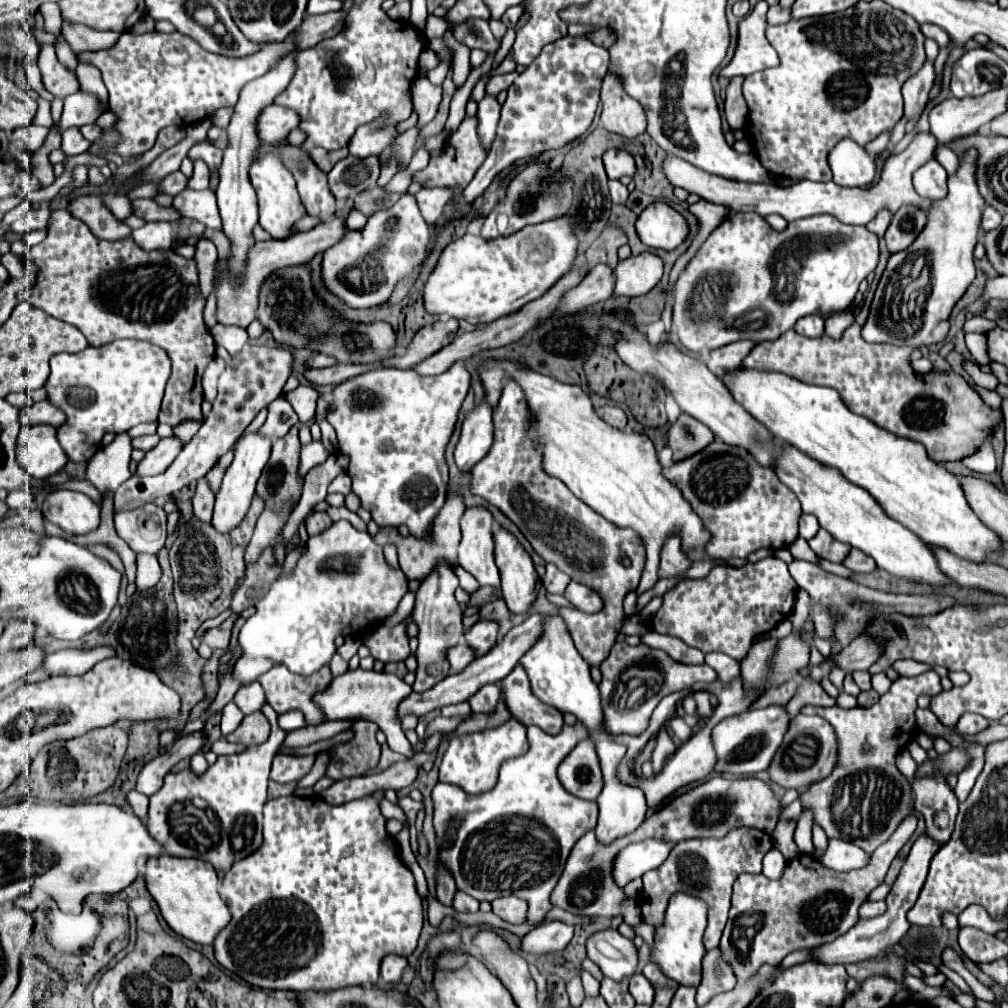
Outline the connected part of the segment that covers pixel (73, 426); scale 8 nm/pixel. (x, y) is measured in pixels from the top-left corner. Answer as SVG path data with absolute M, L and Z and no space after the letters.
M117 340L99 348L85 348L79 354L53 354L51 356L51 374L45 382L47 400L65 412L65 422L57 428L57 440L71 462L89 462L101 446L101 438L107 432L121 434L129 428L155 422L167 378L171 374L171 360L159 346L137 340Z

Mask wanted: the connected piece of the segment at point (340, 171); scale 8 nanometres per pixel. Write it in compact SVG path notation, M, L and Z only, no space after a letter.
M347 156L339 160L329 172L329 188L337 200L353 198L359 192L375 186L379 178L379 158Z

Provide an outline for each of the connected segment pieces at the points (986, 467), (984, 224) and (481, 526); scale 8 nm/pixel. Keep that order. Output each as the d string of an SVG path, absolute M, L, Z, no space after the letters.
M985 442L981 446L981 450L975 456L963 460L963 464L977 474L993 474L995 472L995 454L993 454L991 442Z
M985 206L981 214L981 230L989 232L989 230L995 230L999 224L1001 224L1001 214L993 210L993 206Z
M473 506L473 508L467 508L463 518L461 518L461 532L463 532L463 538L461 538L461 544L459 544L459 564L475 576L475 580L481 584L481 586L499 586L499 570L495 566L495 560L493 560L493 516L487 508L483 506Z

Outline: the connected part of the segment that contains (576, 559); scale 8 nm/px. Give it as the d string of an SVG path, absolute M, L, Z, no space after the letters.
M509 382L493 412L495 444L471 470L471 492L497 506L545 562L555 564L573 582L585 584L601 594L603 608L595 614L559 608L559 616L565 620L579 654L589 666L599 666L609 656L625 620L623 598L631 590L637 590L645 566L645 546L633 530L619 528L601 518L601 514L575 498L561 480L549 478L541 470L541 452L527 434L529 416L521 388Z

